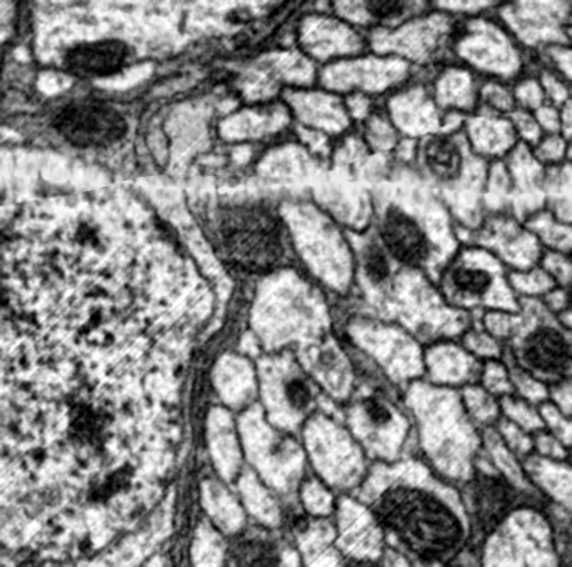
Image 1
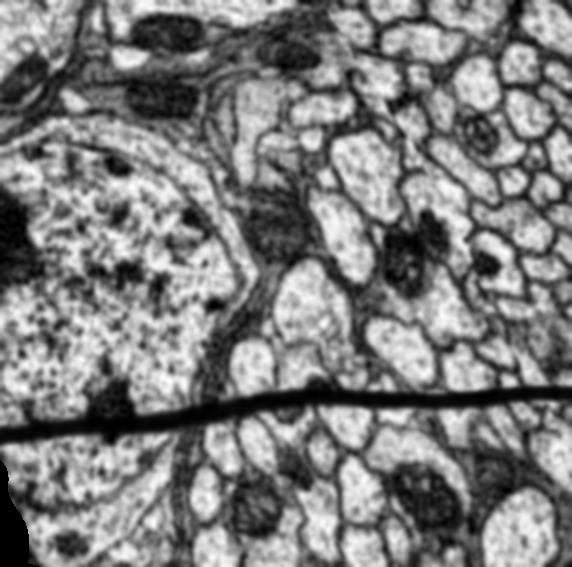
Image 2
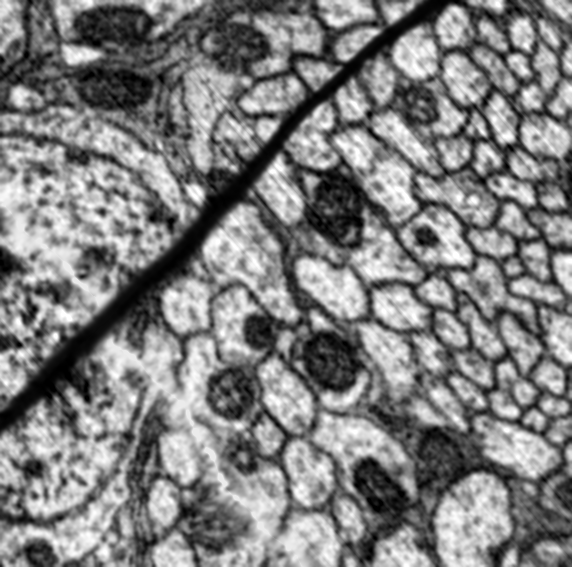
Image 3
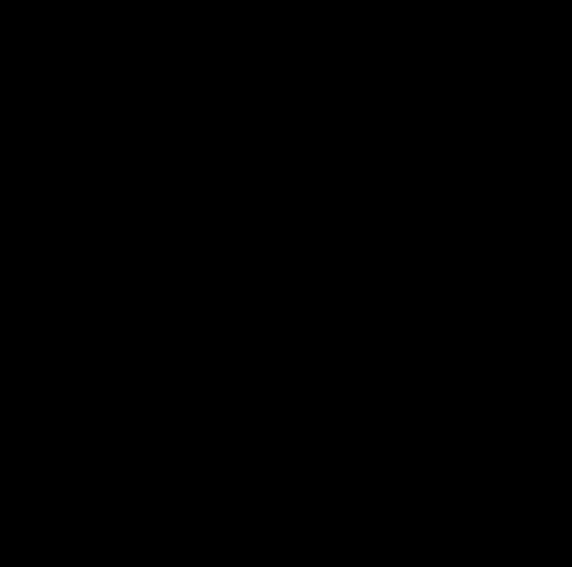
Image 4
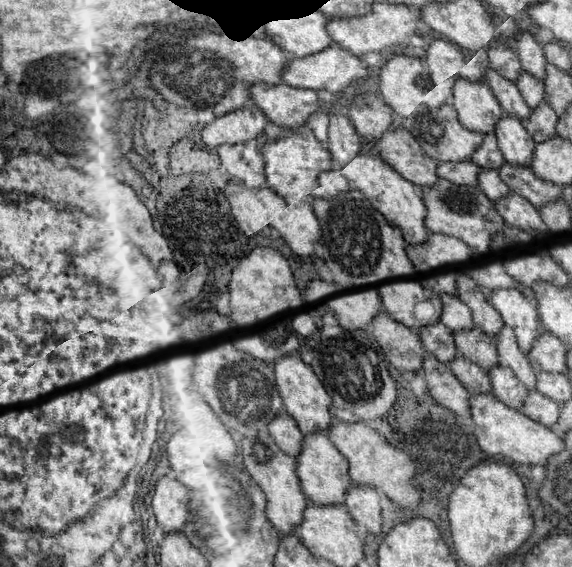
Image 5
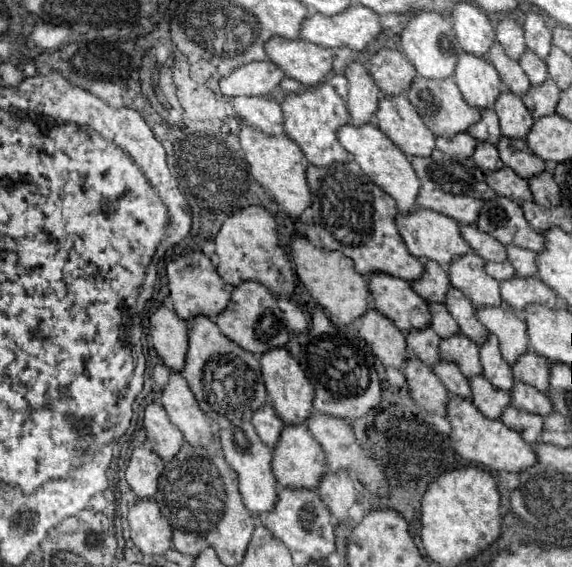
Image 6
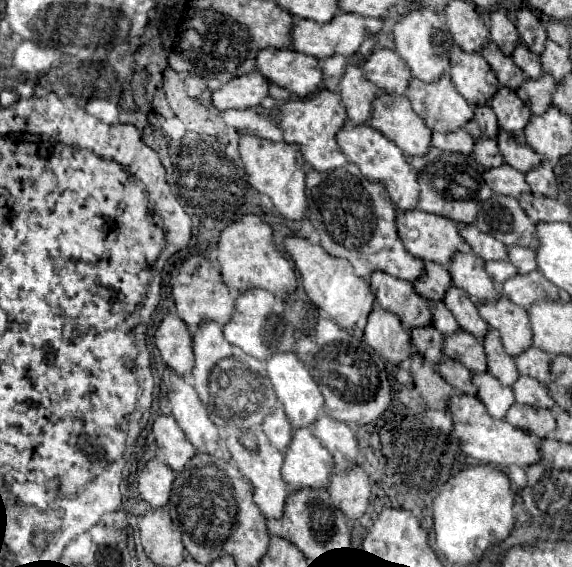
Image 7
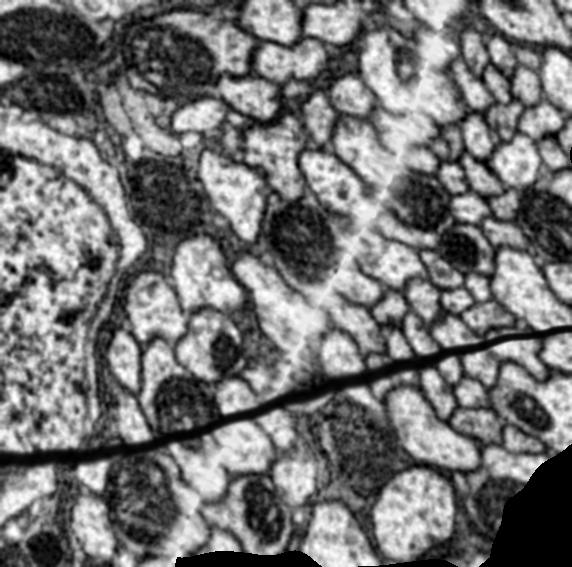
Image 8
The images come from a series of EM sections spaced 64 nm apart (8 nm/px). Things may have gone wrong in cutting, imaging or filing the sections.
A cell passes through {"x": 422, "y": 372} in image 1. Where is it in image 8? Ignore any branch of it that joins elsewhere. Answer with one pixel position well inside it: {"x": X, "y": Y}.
{"x": 282, "y": 314}

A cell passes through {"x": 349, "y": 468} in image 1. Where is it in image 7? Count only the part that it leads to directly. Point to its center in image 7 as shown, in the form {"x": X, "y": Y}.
{"x": 302, "y": 402}

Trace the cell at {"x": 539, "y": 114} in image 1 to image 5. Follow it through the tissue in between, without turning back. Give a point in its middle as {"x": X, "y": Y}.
{"x": 532, "y": 89}

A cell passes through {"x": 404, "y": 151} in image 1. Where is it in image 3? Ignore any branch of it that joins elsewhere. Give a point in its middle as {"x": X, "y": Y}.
{"x": 381, "y": 81}

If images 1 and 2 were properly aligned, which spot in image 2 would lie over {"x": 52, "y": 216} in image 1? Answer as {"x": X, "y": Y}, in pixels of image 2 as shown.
{"x": 85, "y": 192}

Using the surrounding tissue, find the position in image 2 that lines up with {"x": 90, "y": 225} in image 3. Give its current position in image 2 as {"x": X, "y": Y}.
{"x": 128, "y": 234}

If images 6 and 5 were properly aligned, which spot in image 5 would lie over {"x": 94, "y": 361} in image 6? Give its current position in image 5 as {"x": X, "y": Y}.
{"x": 108, "y": 390}

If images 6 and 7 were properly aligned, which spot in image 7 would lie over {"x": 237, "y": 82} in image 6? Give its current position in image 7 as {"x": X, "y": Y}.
{"x": 235, "y": 95}

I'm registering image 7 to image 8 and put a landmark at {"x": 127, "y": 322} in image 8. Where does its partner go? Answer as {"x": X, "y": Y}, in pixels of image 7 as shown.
{"x": 173, "y": 301}

